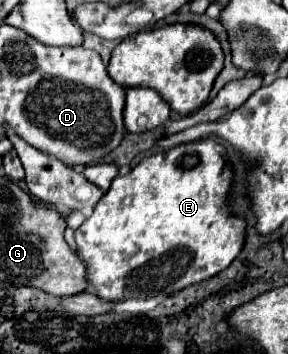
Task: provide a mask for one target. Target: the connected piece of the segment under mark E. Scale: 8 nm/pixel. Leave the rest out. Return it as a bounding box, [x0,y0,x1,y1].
[74,138,244,302]

